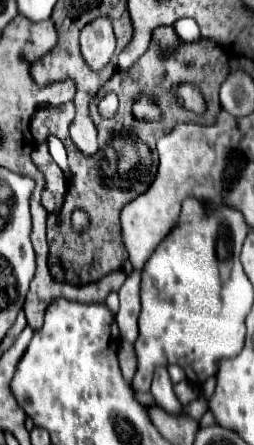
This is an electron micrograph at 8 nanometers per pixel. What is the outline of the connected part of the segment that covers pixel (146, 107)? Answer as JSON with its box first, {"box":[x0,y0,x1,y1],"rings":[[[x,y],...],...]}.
{"box":[132,96,160,122],"rings":[[[146,96],[136,98],[136,104],[134,104],[134,110],[132,112],[134,112],[134,118],[136,120],[142,120],[142,122],[152,122],[152,120],[158,120],[160,118],[158,108]]]}

